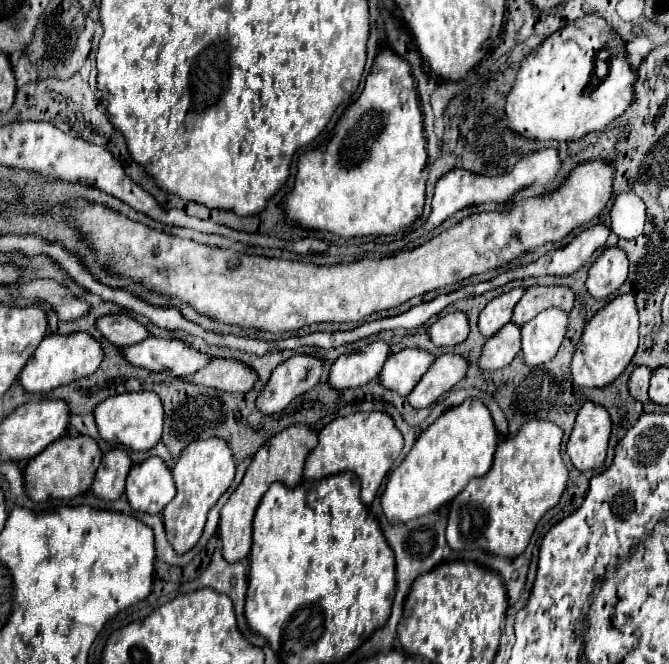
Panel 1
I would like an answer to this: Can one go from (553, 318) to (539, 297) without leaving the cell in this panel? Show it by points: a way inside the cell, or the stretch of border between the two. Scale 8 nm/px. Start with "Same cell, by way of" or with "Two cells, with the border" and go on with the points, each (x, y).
Two cells, with the border (521, 326), (528, 323), (528, 321), (531, 321), (538, 313), (544, 311), (544, 309), (558, 308), (562, 311), (566, 311), (566, 313), (569, 314)

